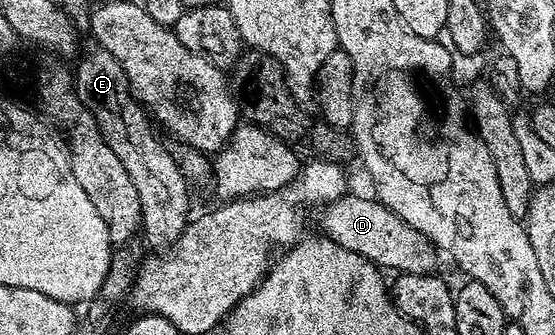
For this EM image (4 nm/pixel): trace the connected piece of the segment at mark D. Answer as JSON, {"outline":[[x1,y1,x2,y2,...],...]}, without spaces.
{"outline":[[348,193,326,204,323,211,322,234,337,245,355,251,380,269,405,275,425,275,436,270,436,248,413,225,389,210,378,198,366,199,363,195]]}

